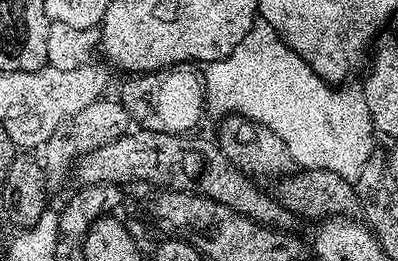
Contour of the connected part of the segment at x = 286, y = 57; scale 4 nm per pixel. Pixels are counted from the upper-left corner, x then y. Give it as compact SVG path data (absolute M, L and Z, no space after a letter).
M257 19L253 23L250 31L246 31L246 35L242 38L242 43L238 43L238 47L234 47L234 51L230 51L226 59L207 62L205 69L208 70L202 73L202 80L206 109L209 114L245 114L248 111L248 105L244 102L244 92L247 89L253 89L256 93L248 97L249 103L252 104L251 116L258 123L270 127L270 131L274 131L274 135L278 135L278 139L286 143L286 151L297 166L334 171L342 179L356 182L362 172L362 167L374 152L374 146L372 146L374 130L370 119L370 107L366 107L363 88L336 88L324 78L319 77L312 70L312 66L306 63L306 59L302 59L294 50L289 49L286 42L276 34L274 27L270 27L270 23L262 19Z

